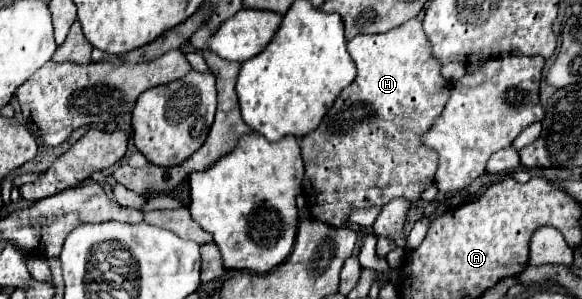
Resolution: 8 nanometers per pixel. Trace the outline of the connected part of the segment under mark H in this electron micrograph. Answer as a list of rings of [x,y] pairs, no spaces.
[[[413,18],[385,34],[355,36],[347,42],[347,52],[357,64],[355,82],[341,92],[319,128],[299,138],[305,162],[303,194],[307,196],[309,214],[313,220],[325,222],[333,228],[349,226],[349,214],[359,208],[385,206],[393,198],[415,202],[435,182],[435,150],[427,148],[419,136],[423,136],[435,118],[439,118],[453,88],[453,84],[441,76],[441,64],[431,54],[431,42],[425,36],[419,18]]]

